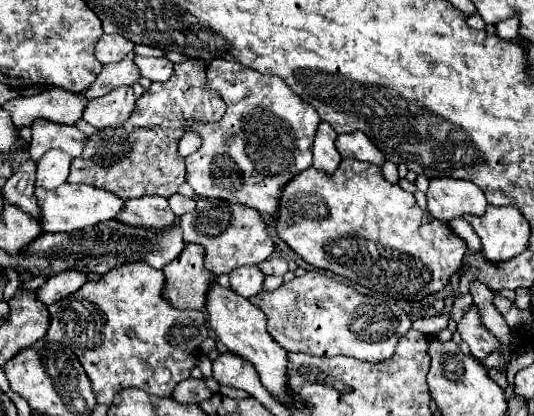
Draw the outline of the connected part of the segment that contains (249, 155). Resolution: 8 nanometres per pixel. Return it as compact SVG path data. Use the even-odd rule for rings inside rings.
M212 61L206 77L208 89L220 93L228 109L216 123L188 121L184 125L186 133L196 133L202 139L200 149L186 157L186 181L198 197L238 201L276 217L284 185L312 167L312 141L320 117L280 77L244 69L236 61Z

